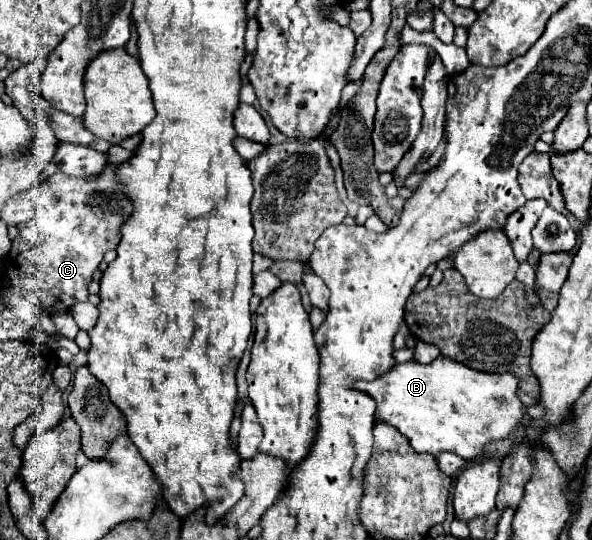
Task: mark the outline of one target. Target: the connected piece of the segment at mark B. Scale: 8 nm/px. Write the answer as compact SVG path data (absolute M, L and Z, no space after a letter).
M438 357L428 365L416 361L396 365L370 383L358 381L356 389L376 399L376 419L404 433L418 453L450 451L466 461L480 457L488 443L510 439L526 415L524 403L516 397L516 375L474 371L448 357Z

